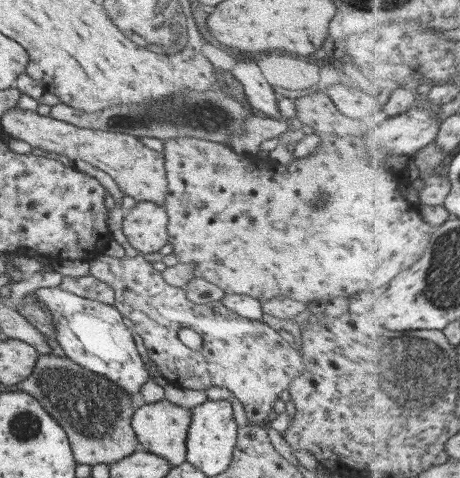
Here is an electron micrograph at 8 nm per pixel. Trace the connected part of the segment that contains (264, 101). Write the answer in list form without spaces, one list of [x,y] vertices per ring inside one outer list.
[[[238,60],[232,68],[232,76],[243,88],[243,94],[252,110],[270,119],[285,120],[277,108],[279,97],[272,87],[265,82],[260,70],[250,60]]]

